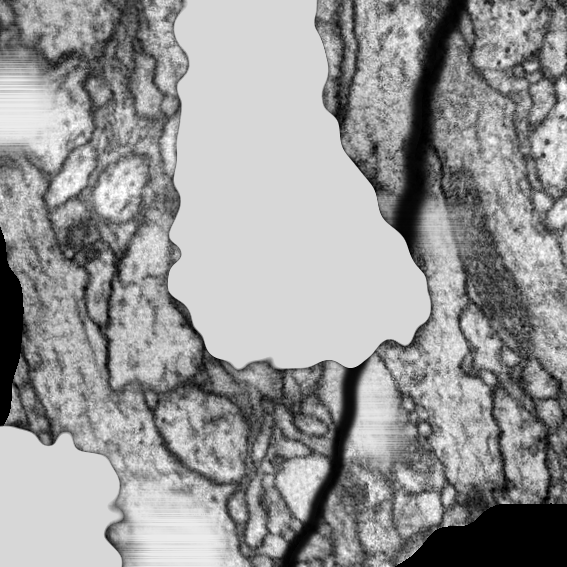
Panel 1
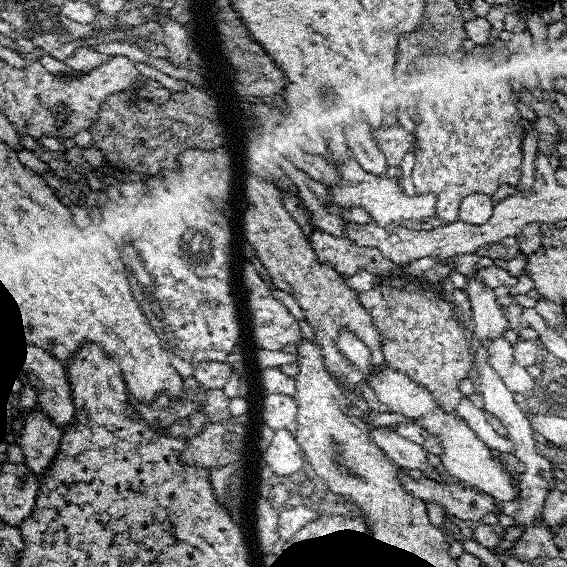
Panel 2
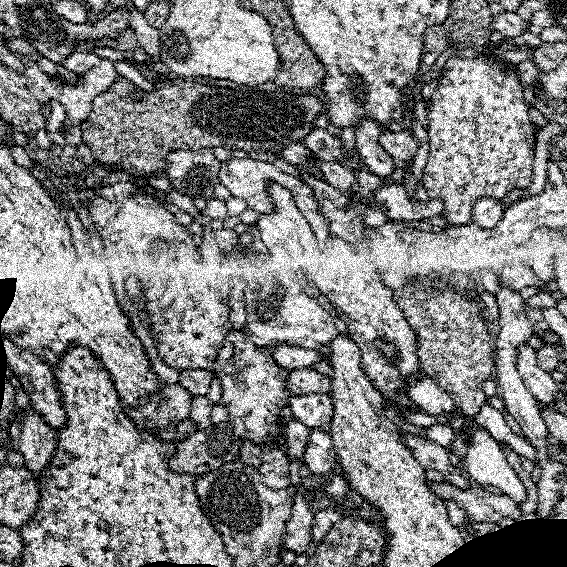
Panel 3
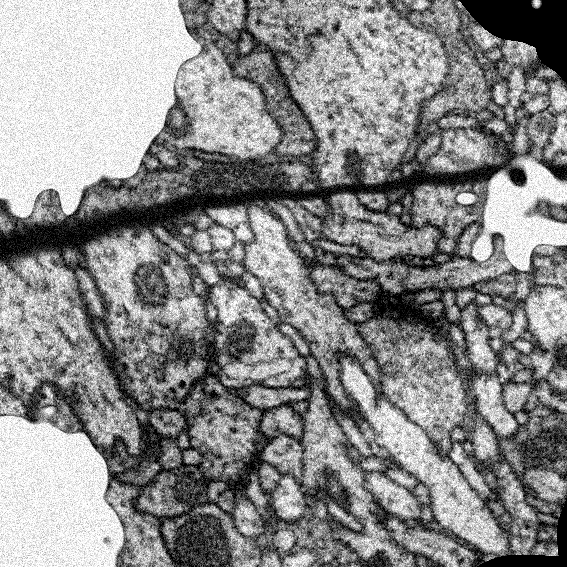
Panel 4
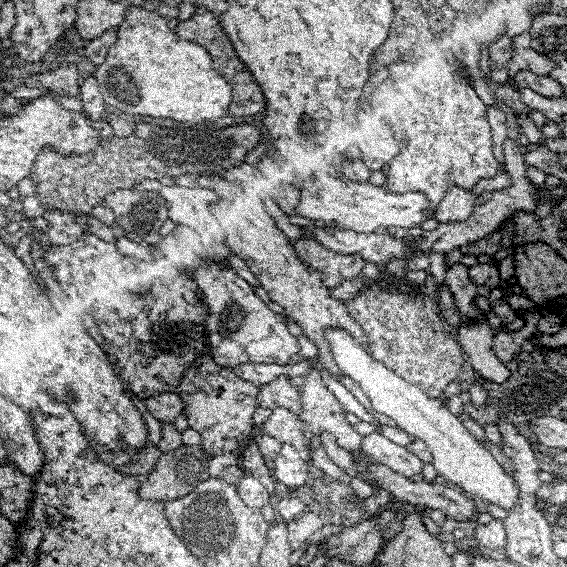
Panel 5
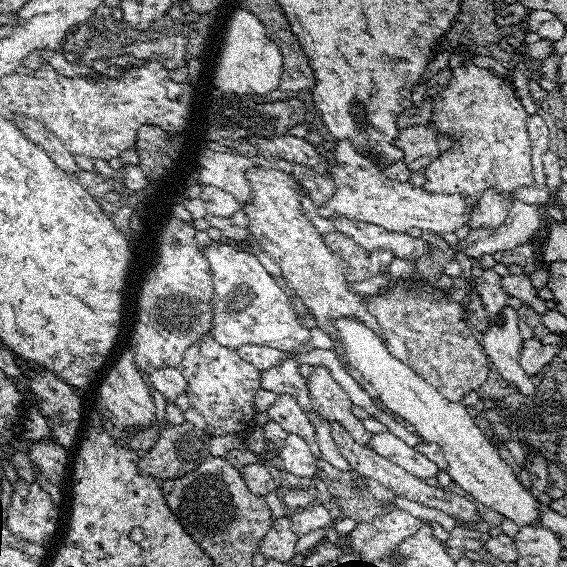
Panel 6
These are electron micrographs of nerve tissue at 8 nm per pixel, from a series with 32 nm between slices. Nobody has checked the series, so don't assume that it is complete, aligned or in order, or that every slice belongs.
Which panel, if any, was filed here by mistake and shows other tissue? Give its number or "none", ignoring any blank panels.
1

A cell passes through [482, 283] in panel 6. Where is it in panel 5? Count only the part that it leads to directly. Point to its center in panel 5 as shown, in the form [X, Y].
[465, 293]

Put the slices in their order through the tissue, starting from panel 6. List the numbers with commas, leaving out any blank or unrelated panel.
6, 5, 4, 2, 3

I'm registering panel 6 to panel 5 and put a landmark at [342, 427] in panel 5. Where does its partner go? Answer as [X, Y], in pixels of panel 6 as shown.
[353, 422]

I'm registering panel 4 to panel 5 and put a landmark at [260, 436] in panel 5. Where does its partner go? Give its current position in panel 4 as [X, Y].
[260, 465]

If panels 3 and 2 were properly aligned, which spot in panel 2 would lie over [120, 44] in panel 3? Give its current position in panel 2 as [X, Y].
[138, 42]

